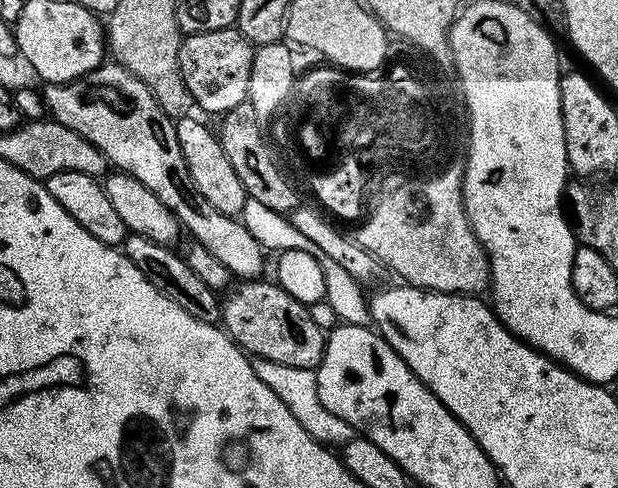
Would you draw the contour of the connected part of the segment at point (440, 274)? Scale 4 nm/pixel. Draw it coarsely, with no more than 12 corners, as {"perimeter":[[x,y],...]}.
{"perimeter":[[458,171],[382,198],[352,238],[402,278],[483,294]]}

